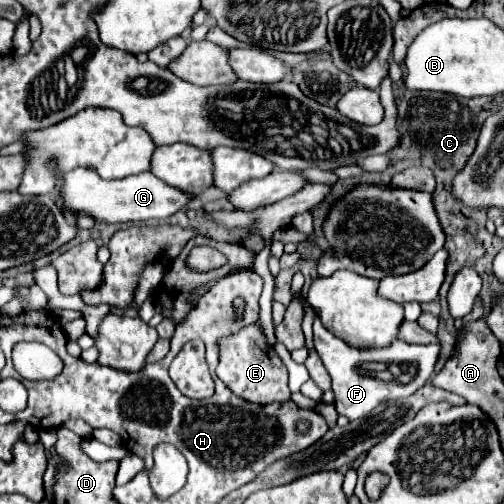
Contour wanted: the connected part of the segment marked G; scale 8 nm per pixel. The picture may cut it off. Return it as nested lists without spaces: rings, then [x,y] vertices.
[[[72,169],[64,175],[64,205],[68,205],[68,209],[76,209],[76,213],[80,215],[90,215],[96,217],[96,221],[106,221],[106,223],[166,219],[186,209],[186,205],[194,197],[196,195],[170,187],[154,173],[140,173],[140,175],[124,177],[120,181],[106,181],[92,169]]]

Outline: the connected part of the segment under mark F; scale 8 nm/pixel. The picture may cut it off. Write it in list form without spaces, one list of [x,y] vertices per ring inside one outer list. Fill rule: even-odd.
[[[314,309],[314,343],[316,343],[316,351],[318,351],[324,367],[328,369],[328,373],[332,377],[332,389],[336,393],[334,407],[338,413],[346,415],[350,421],[366,417],[380,403],[394,401],[400,397],[410,397],[414,391],[418,391],[432,375],[434,365],[438,361],[438,353],[440,353],[438,343],[412,345],[412,343],[404,343],[400,339],[396,339],[388,349],[370,349],[370,351],[352,349],[344,341],[340,341],[336,335],[332,335],[330,331],[324,329],[316,309]],[[372,361],[384,363],[390,377],[378,379],[376,375],[368,375],[364,371],[364,367],[370,365]]]

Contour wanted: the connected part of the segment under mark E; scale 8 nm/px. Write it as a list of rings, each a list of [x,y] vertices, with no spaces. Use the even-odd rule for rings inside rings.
[[[248,325],[240,329],[236,335],[224,337],[218,341],[220,349],[220,363],[216,369],[216,375],[242,399],[248,399],[250,403],[274,403],[274,401],[288,401],[290,389],[288,389],[288,369],[278,357],[272,343],[268,343],[262,327]]]

